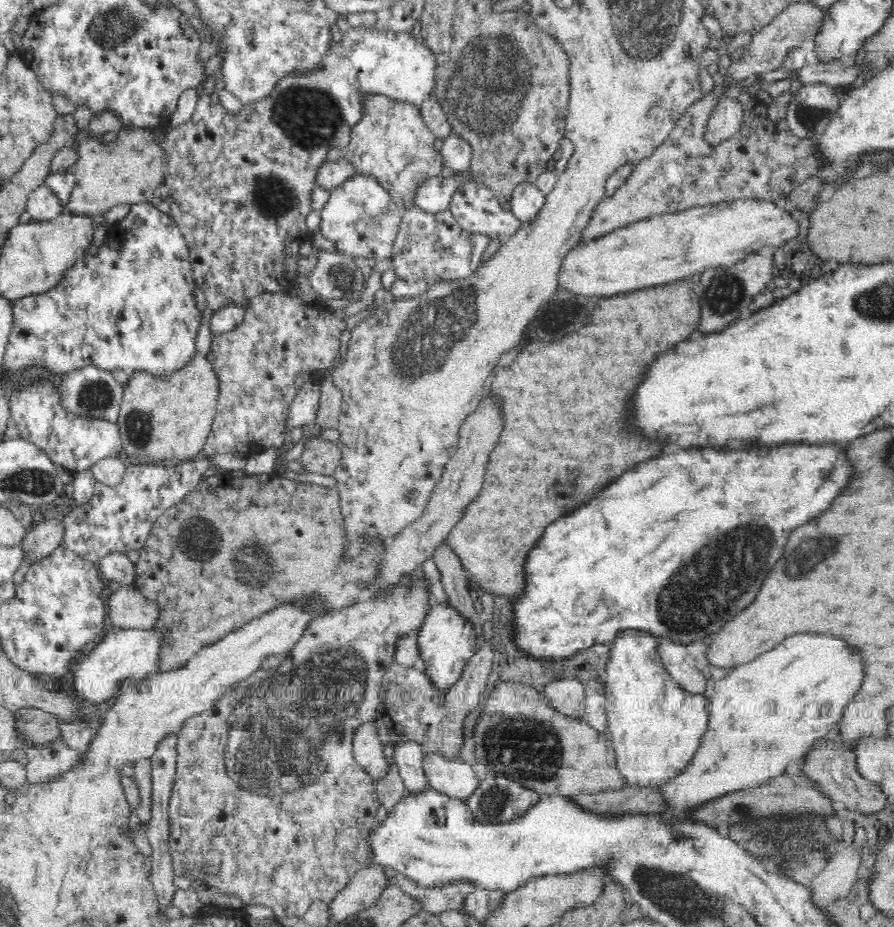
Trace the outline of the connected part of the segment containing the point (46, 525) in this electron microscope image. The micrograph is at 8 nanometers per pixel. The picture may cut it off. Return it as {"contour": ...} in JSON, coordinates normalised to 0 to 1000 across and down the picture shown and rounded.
{"contour":[[[63,559],[38,566],[25,583],[29,603],[40,607],[46,602],[56,600],[65,589],[72,586],[72,576],[74,576],[74,569],[70,562]]]}

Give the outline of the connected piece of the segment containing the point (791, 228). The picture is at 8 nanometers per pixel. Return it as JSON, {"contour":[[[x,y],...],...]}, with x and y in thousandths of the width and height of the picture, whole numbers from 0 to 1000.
{"contour":[[[841,214],[821,216],[820,218],[792,223],[776,223],[768,227],[729,233],[704,242],[682,250],[674,257],[660,259],[659,262],[645,264],[638,270],[630,280],[624,304],[629,311],[640,315],[645,320],[685,320],[694,319],[704,313],[732,311],[736,307],[752,307],[763,303],[767,298],[785,296],[791,290],[812,288],[822,285],[828,279],[852,270],[855,265],[879,263],[895,255],[895,239],[877,224],[875,217],[843,216]]]}

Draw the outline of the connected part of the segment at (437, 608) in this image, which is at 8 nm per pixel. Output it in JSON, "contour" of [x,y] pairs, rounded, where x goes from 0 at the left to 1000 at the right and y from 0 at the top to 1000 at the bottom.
{"contour":[[[506,648],[497,649],[497,652],[483,650],[481,658],[477,661],[474,675],[465,684],[468,698],[471,701],[469,718],[483,730],[489,742],[501,744],[503,739],[510,736],[517,720],[534,700],[535,682],[530,668],[521,666]]]}

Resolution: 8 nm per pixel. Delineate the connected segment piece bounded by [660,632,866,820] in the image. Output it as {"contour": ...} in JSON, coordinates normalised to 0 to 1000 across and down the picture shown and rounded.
{"contour":[[[893,682],[841,714],[823,718],[823,723],[799,738],[799,748],[793,755],[792,787],[785,794],[783,808],[774,822],[767,826],[765,835],[738,848],[747,864],[747,874],[740,880],[770,885],[771,874],[792,862],[846,848],[875,833],[883,837],[900,837],[899,816],[914,798],[940,780],[946,764],[962,746],[966,731],[966,710],[953,703],[942,686],[926,682]]]}

